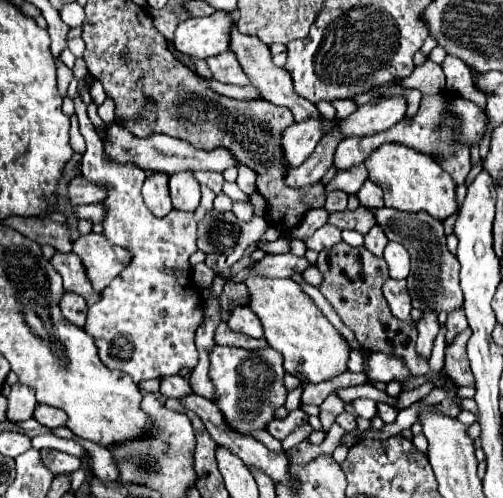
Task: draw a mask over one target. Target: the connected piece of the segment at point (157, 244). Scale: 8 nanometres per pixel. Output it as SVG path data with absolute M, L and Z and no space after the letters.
M78 95L74 105L88 147L82 157L82 177L106 189L106 199L100 203L106 209L104 237L132 255L124 271L102 291L102 299L90 305L84 331L96 339L102 363L128 373L136 383L176 375L182 367L194 369L198 363L194 333L204 321L202 289L194 283L190 265L190 255L198 251L198 221L194 213L178 209L162 219L154 217L140 195L146 173L136 165L110 165L102 139Z

